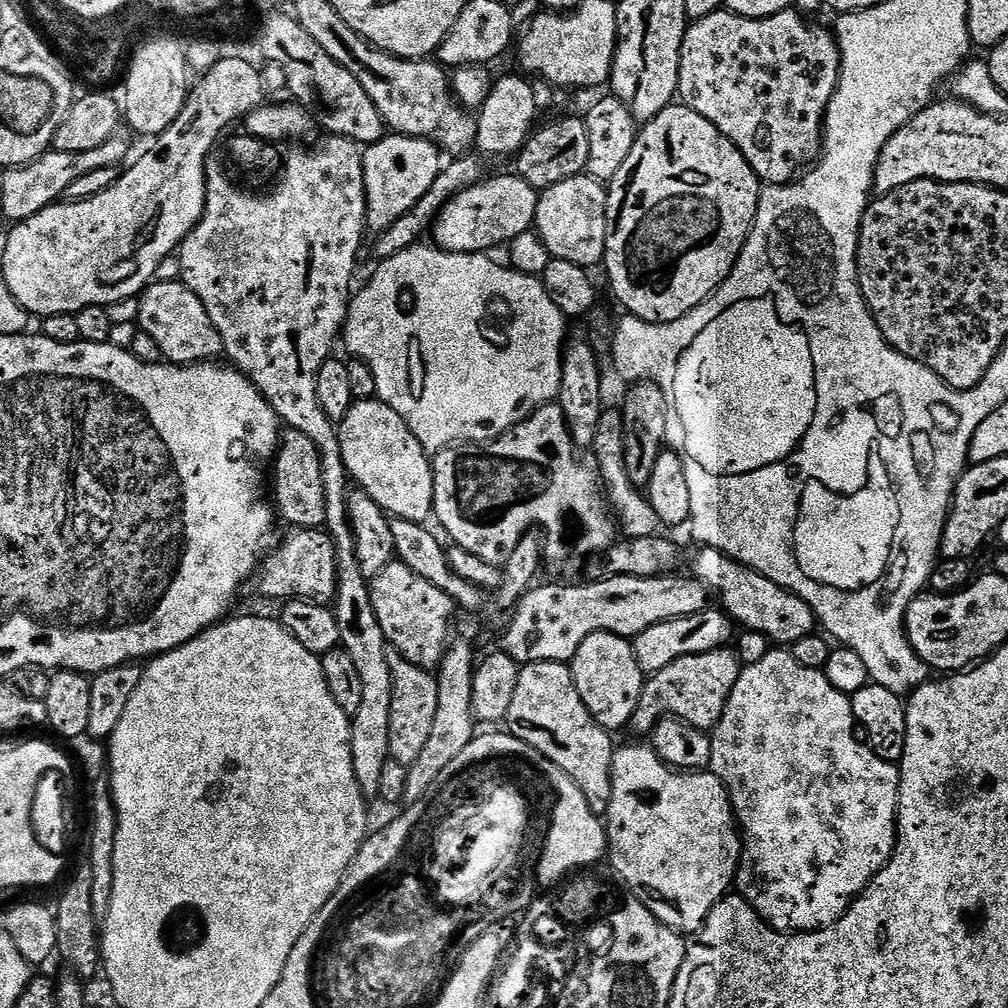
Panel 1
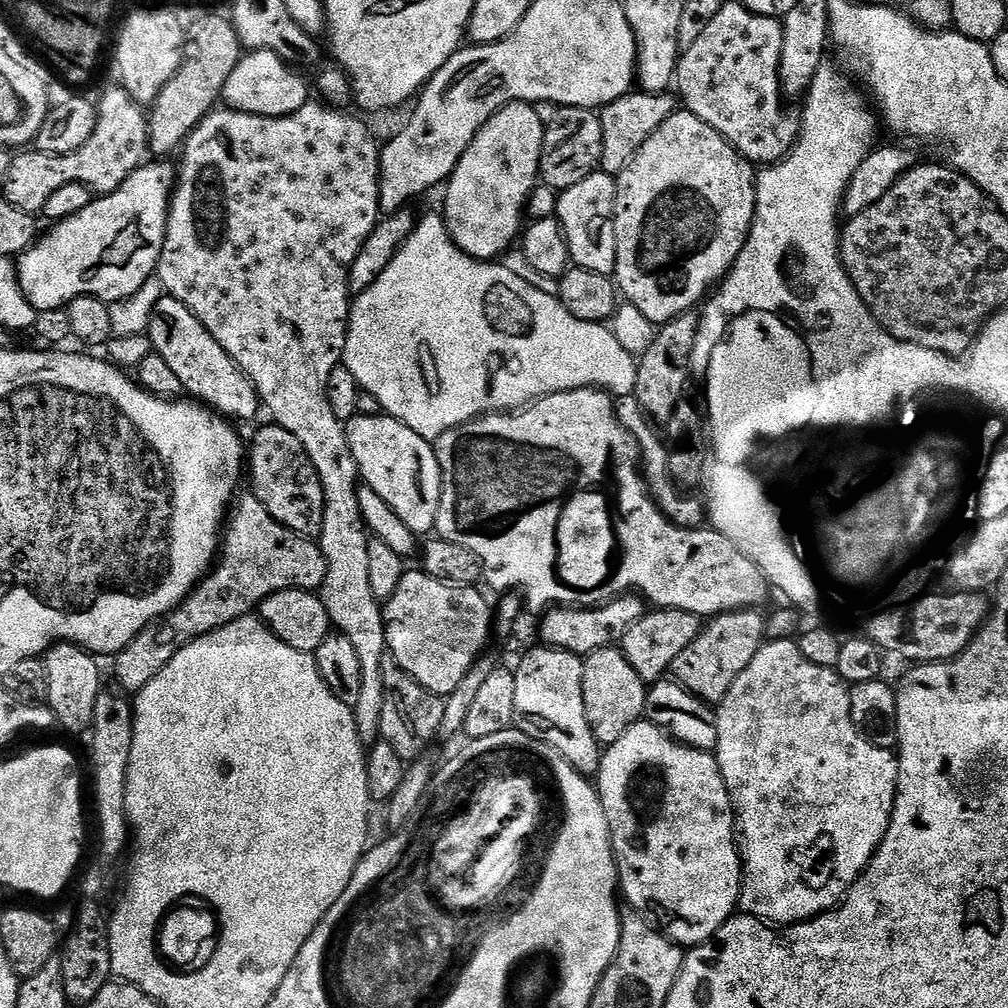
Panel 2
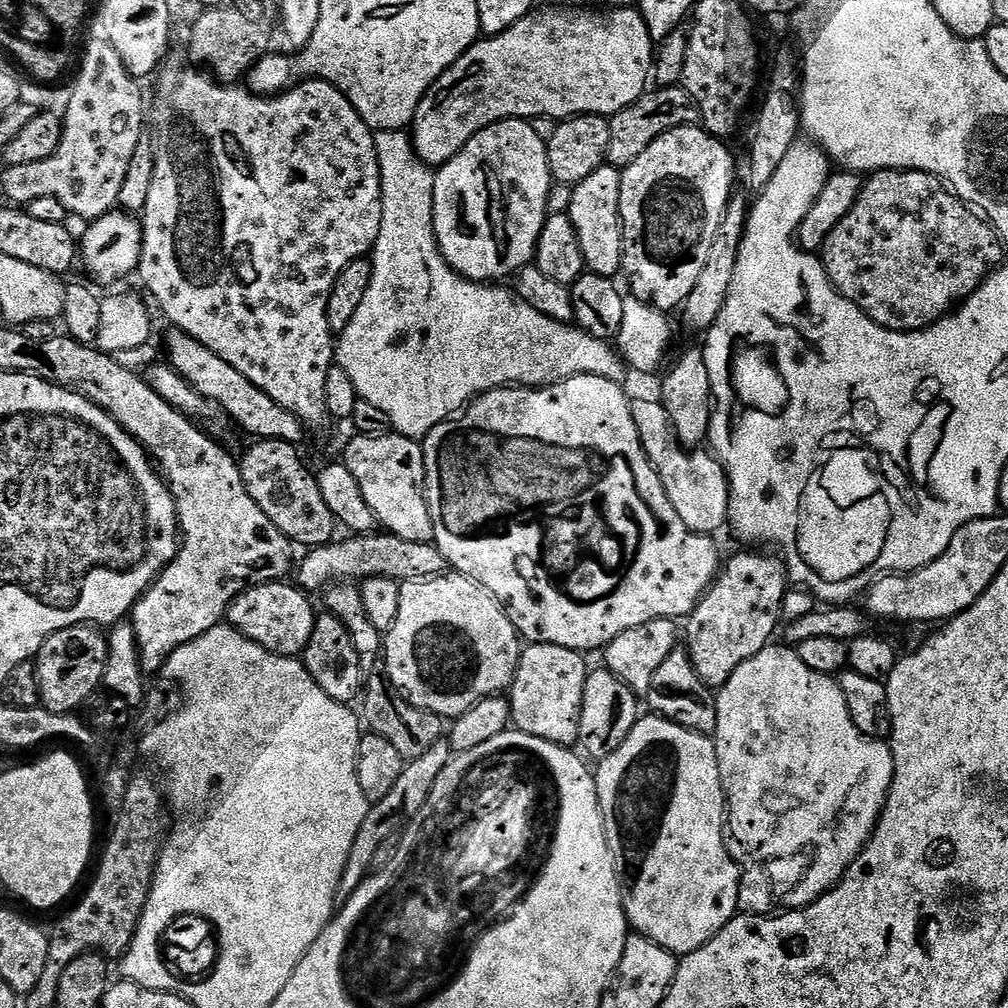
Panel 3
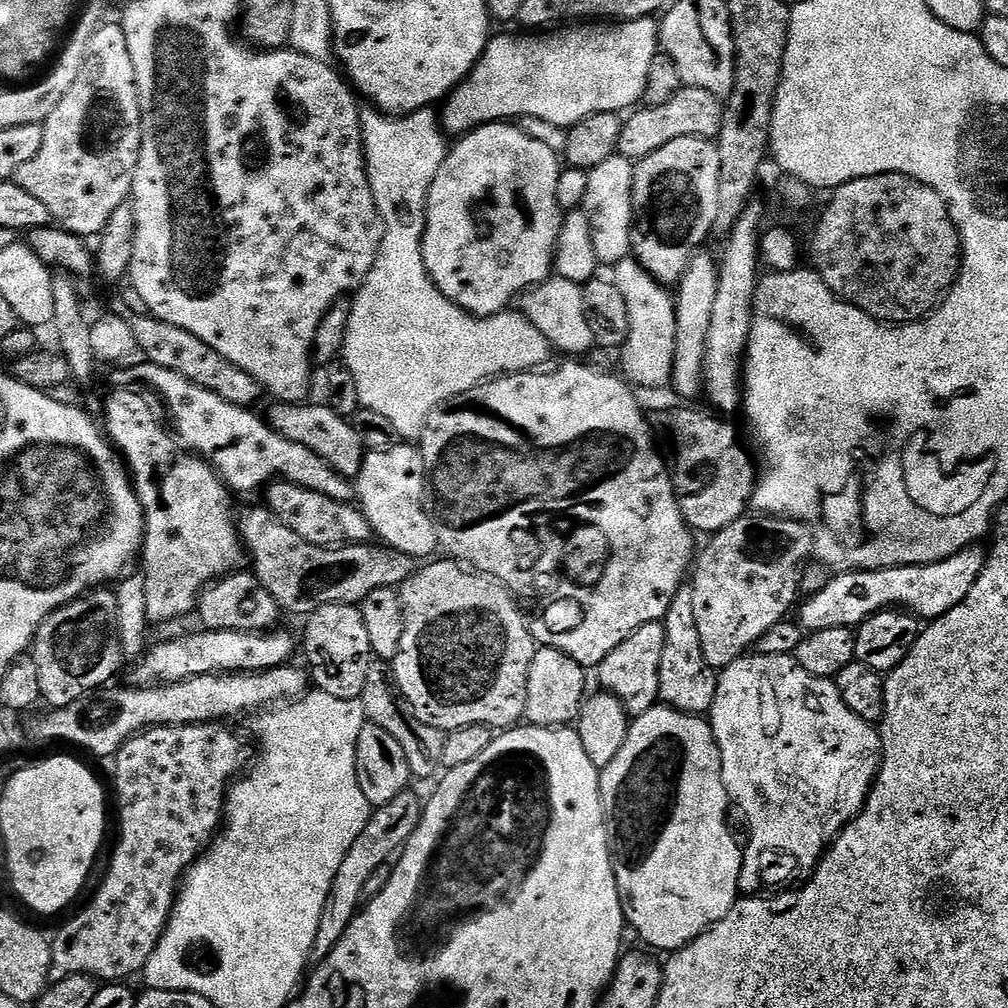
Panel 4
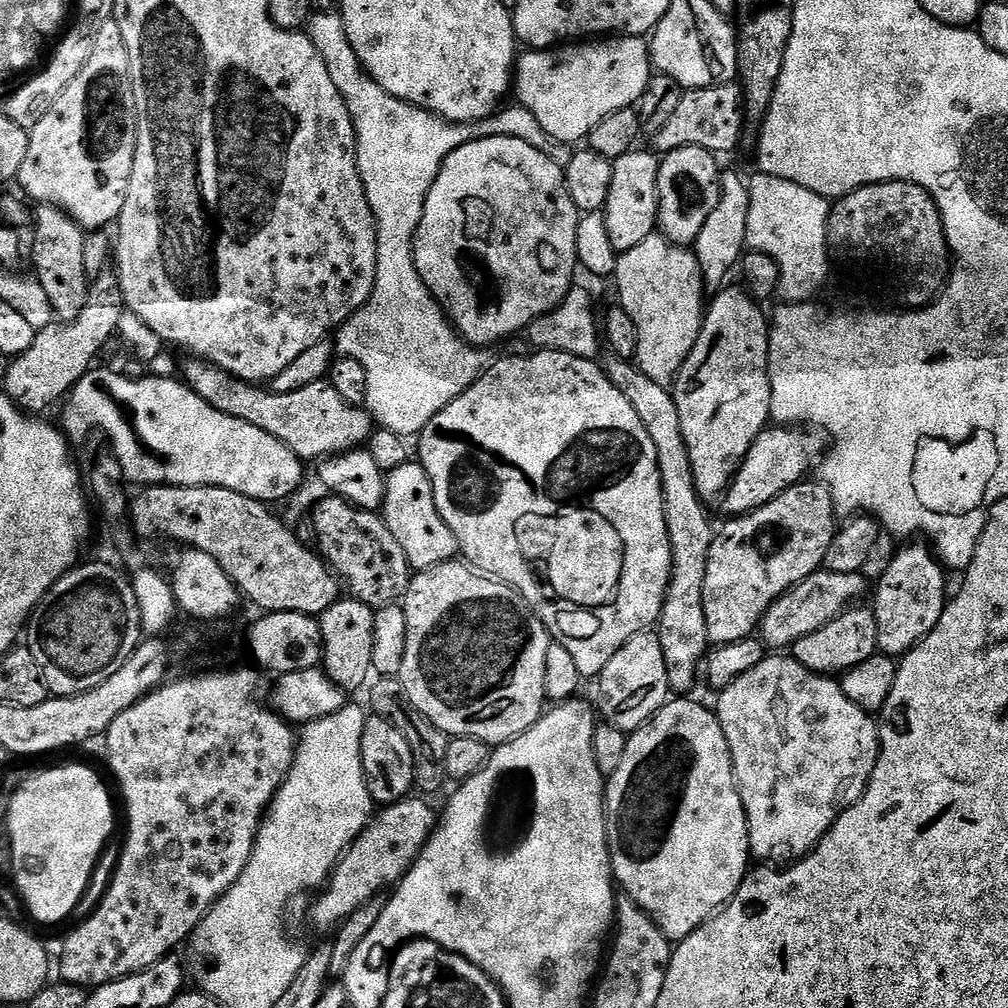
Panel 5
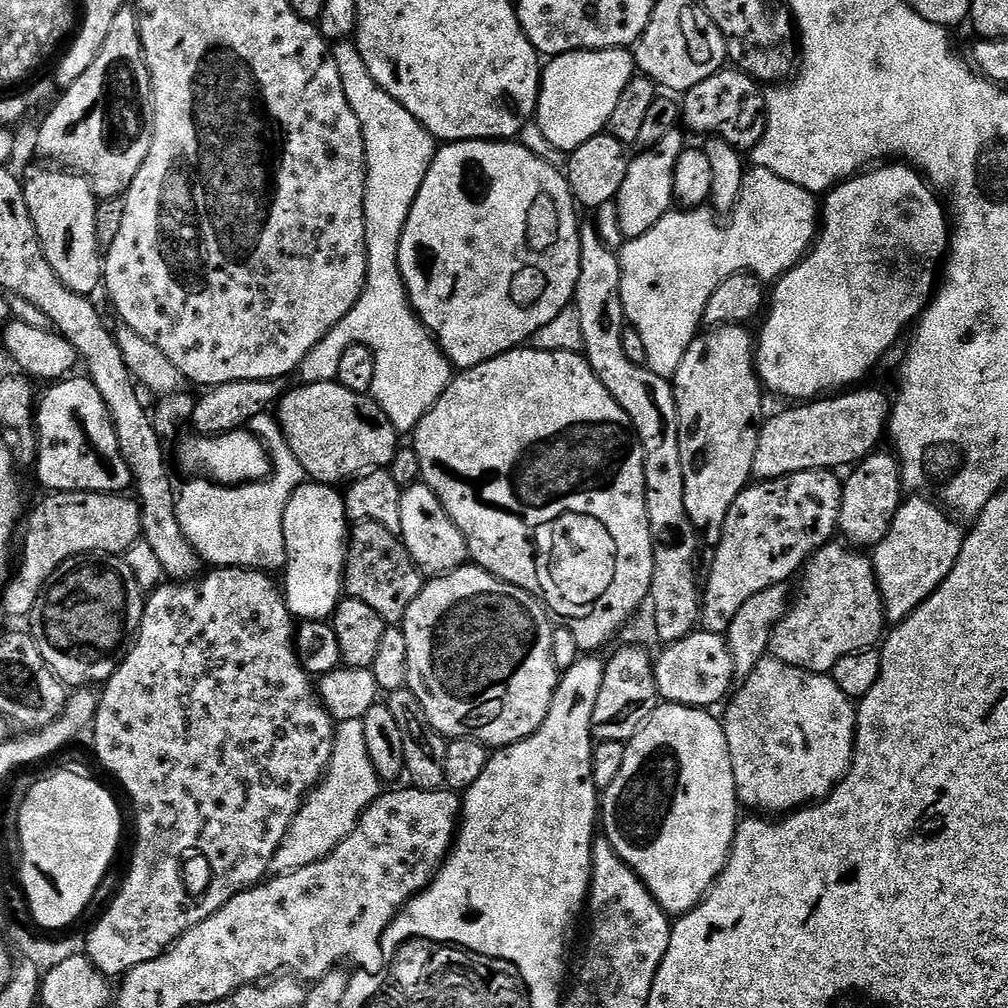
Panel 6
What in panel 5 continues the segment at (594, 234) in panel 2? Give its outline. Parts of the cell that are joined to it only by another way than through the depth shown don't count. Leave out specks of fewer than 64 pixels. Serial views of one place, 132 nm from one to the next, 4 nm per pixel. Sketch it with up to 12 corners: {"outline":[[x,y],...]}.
{"outline":[[661,157],[612,161],[604,221],[615,253],[657,231]]}

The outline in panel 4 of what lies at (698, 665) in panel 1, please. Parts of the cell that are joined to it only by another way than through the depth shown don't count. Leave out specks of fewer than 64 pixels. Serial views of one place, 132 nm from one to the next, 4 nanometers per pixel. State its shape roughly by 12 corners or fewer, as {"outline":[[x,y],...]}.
{"outline":[[745,514],[690,576],[702,654],[749,655],[801,595],[807,524]]}

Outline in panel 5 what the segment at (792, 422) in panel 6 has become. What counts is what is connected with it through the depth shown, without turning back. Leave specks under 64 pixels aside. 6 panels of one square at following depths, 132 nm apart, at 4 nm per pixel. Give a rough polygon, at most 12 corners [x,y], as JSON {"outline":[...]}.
{"outline":[[796,426],[758,434],[723,493],[729,517],[805,479],[812,440]]}

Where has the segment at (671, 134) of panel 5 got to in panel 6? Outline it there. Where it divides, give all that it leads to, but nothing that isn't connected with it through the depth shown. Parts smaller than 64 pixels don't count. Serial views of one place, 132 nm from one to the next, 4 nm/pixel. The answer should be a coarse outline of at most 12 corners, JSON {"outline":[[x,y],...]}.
{"outline":[[728,66],[682,96],[689,133],[751,153],[761,85]]}

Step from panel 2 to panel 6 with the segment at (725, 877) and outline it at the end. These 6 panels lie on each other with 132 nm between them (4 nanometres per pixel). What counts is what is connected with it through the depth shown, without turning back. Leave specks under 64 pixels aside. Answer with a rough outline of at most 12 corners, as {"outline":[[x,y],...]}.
{"outline":[[657,703],[598,804],[683,916],[742,819],[724,726]]}

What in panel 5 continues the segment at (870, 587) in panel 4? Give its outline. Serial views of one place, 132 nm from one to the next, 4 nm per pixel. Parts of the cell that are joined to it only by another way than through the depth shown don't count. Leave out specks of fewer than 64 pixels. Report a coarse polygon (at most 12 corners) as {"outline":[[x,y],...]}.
{"outline":[[817,570],[772,601],[758,623],[784,650],[864,592],[860,572]]}

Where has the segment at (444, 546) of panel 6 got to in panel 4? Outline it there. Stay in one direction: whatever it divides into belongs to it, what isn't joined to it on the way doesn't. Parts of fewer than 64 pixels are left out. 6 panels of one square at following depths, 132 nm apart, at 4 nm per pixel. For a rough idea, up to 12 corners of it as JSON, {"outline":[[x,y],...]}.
{"outline":[[419,447],[367,453],[354,487],[387,547],[437,551]]}

